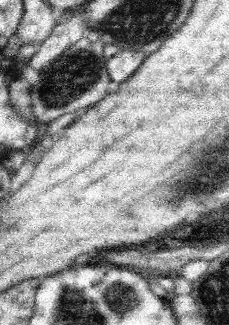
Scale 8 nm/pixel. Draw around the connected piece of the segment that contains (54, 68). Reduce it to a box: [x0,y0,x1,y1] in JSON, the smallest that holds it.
[29,36,112,124]

